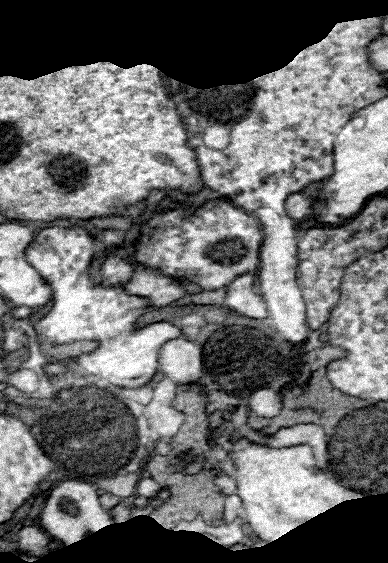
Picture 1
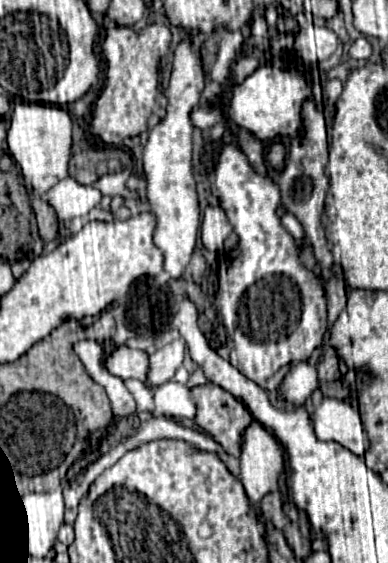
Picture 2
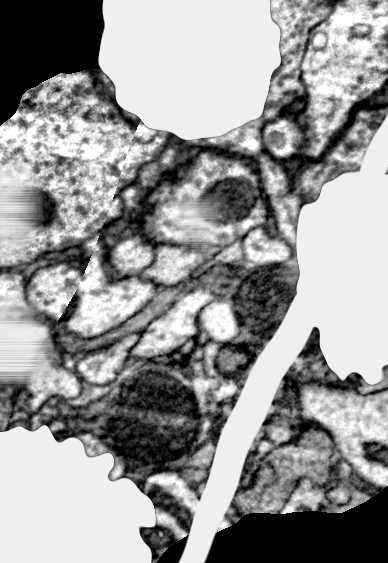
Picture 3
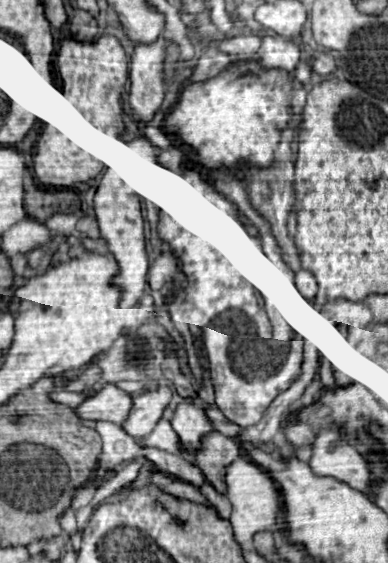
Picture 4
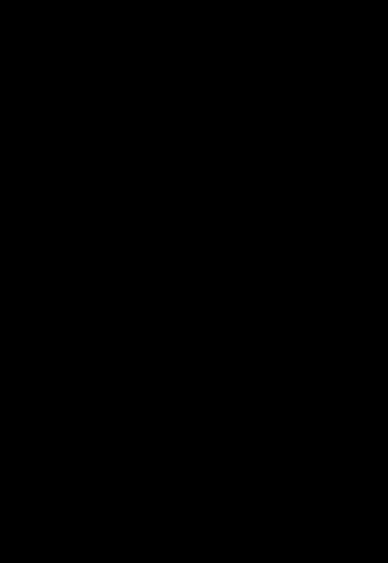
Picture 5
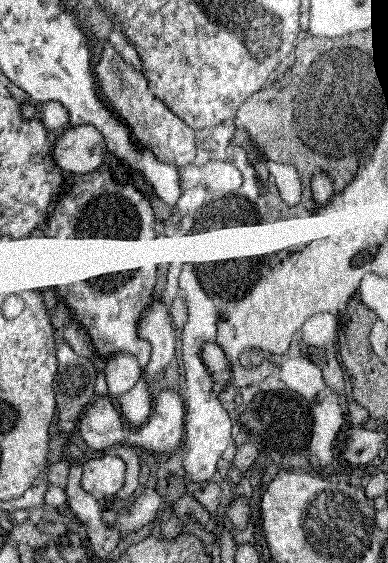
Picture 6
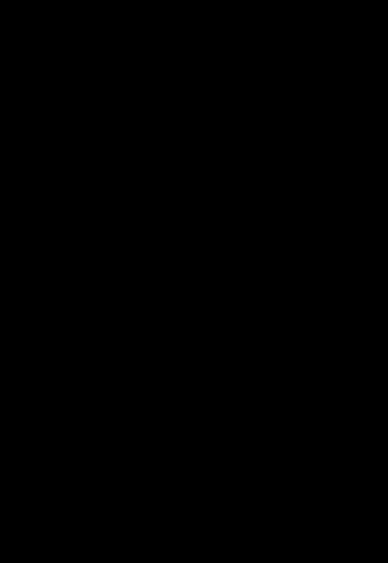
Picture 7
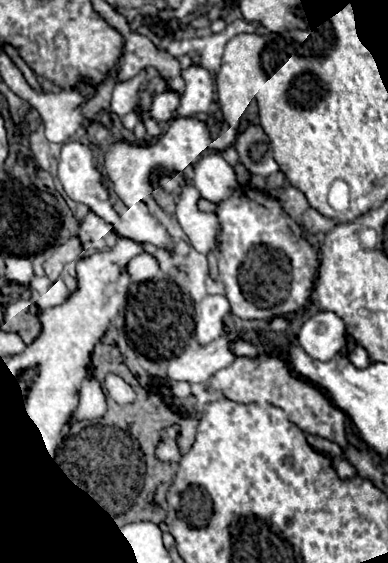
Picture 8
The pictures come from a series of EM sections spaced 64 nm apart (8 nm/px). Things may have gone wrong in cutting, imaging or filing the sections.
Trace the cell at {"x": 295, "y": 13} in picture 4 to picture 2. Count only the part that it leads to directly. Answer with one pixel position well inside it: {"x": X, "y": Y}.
{"x": 325, "y": 7}

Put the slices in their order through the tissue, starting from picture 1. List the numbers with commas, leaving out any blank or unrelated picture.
1, 3, 8, 6, 2, 4

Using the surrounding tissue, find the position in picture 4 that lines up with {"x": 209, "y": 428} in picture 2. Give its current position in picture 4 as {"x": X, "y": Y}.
{"x": 200, "y": 469}

